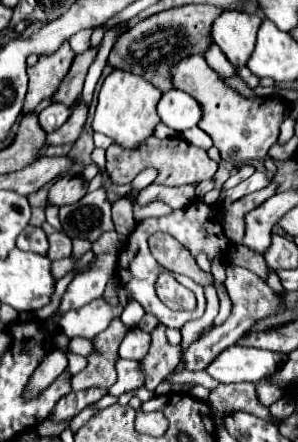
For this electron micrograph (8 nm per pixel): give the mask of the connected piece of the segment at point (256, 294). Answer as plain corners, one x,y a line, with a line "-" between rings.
228,267
226,269
226,283
224,285
226,285
226,291
228,291
228,295
232,299
232,305
234,305
232,313
226,319
226,323
214,327
208,335
204,335
202,339
194,341
184,351
182,365
184,365
186,371
204,371
214,361
214,357
220,355
226,347
234,345
254,325
254,321
258,321
258,319
262,319
262,317
266,317
270,313
276,313
278,307
280,307
280,295
274,295
270,291
270,287
266,285
266,281
256,279
254,273
250,273
250,271
242,269
242,267

